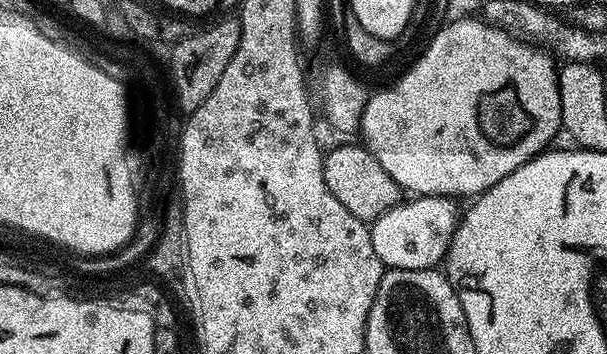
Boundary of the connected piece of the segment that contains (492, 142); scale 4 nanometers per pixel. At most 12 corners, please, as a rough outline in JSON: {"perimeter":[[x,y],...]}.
{"perimeter":[[442,23],[359,136],[406,193],[476,198],[562,131],[544,47]]}

